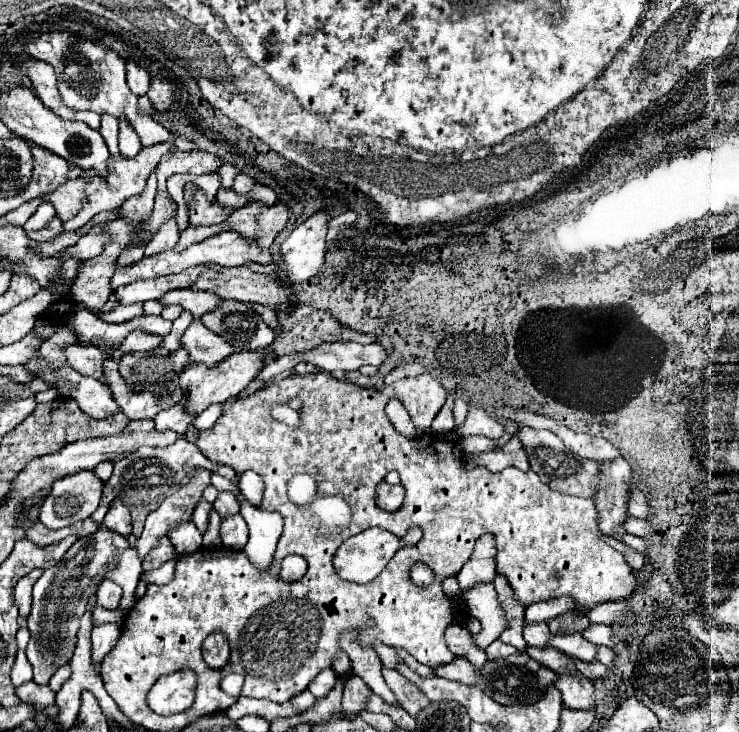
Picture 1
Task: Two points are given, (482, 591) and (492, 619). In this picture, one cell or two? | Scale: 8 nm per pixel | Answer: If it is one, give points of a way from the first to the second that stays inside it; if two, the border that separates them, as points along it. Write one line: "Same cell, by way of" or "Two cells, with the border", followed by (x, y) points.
Same cell, by way of (484, 605)

